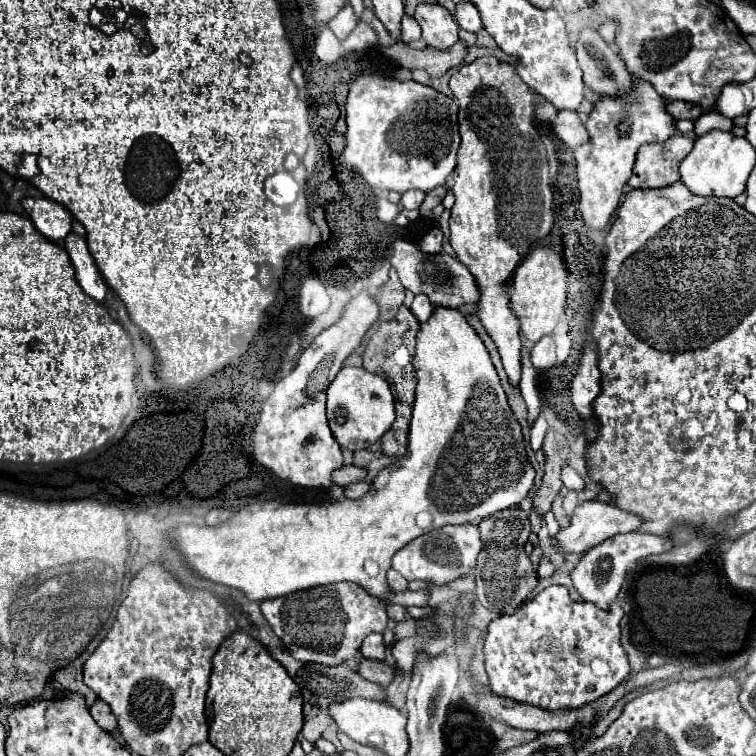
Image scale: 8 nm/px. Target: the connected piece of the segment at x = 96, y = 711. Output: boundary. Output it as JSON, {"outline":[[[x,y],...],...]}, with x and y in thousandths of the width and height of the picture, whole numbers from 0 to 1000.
{"outline":[[[128,925],[128,927],[118,935],[118,940],[120,940],[126,956],[128,956],[134,964],[139,964],[139,967],[144,967],[144,970],[155,964],[155,948],[149,946],[147,935],[144,935],[139,927]]]}

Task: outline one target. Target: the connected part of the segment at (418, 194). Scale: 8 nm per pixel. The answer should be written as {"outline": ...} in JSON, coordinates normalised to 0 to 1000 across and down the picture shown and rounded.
{"outline":[[[536,253],[530,258],[530,269],[536,276],[554,276],[562,263],[562,253]]]}

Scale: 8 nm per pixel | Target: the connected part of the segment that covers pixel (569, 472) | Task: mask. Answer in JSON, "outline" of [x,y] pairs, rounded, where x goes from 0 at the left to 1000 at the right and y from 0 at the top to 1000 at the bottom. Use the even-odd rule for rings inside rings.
{"outline":[[[745,618],[742,634],[745,634],[745,642],[755,649],[769,649],[774,644],[774,634],[763,623],[758,623],[755,618]]]}

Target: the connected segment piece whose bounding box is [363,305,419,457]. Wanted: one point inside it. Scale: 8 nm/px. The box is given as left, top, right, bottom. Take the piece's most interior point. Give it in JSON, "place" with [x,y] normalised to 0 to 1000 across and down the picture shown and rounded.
{"place":[515,466]}

